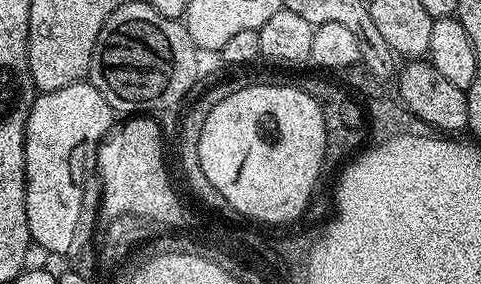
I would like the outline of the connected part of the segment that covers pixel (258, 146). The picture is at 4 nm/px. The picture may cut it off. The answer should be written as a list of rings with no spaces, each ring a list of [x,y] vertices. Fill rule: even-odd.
[[[257,83],[254,87],[241,87],[230,95],[222,94],[215,109],[207,113],[207,121],[203,121],[203,133],[197,148],[201,150],[201,163],[205,163],[209,179],[213,179],[213,183],[217,183],[217,187],[221,187],[221,191],[225,191],[225,195],[229,195],[229,199],[241,207],[241,211],[257,215],[257,219],[289,225],[292,219],[304,213],[317,187],[325,155],[327,159],[326,141],[321,107],[300,86]]]

